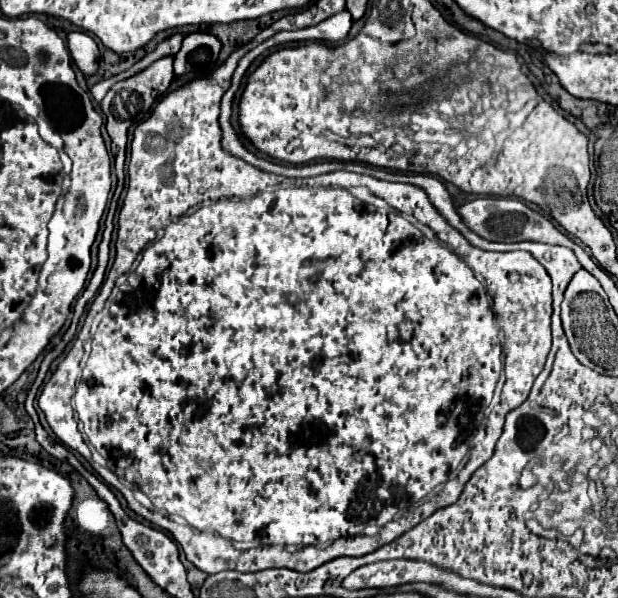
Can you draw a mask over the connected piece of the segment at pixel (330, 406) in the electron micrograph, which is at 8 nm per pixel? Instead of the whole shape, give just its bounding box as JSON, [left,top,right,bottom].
[37,28,553,574]

